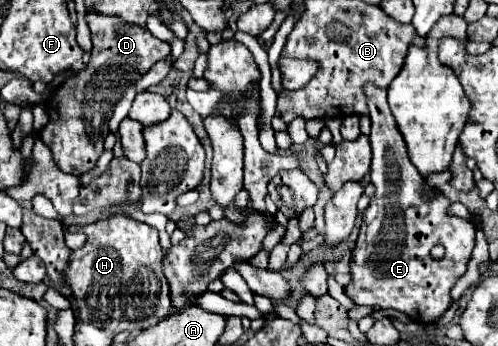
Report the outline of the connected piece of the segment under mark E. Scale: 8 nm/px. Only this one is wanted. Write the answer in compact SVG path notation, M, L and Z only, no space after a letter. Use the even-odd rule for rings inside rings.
M367 87L367 99L373 149L369 179L377 191L363 211L361 231L349 263L351 283L345 285L345 295L355 305L395 309L415 323L437 323L453 303L453 285L467 271L475 245L475 227L471 221L447 213L451 201L445 193L435 191L429 195L431 199L421 195L425 181L409 161L403 135L387 107L387 91ZM435 245L445 247L441 259L433 259L429 253Z

